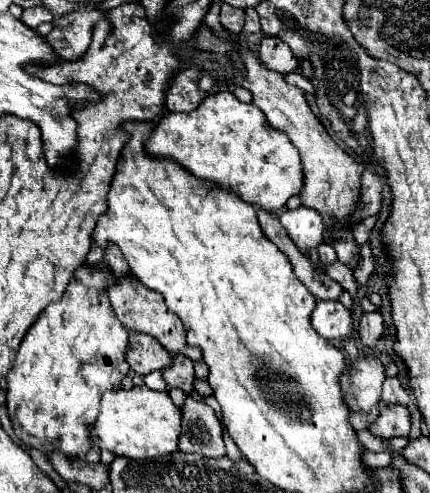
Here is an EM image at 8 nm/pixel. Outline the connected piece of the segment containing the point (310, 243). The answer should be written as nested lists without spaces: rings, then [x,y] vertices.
[[[300,205],[298,209],[286,211],[280,215],[280,223],[288,231],[290,239],[298,245],[298,249],[306,255],[308,249],[318,247],[322,243],[324,221],[316,209]]]

